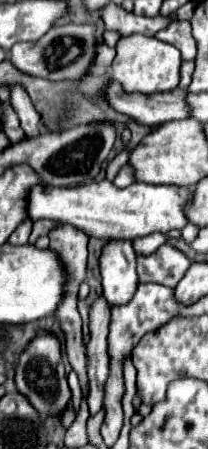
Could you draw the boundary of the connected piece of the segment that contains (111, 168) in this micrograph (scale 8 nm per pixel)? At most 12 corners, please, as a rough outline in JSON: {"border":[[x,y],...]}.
{"border":[[124,148],[105,170],[105,177],[113,181],[121,167],[128,162]]}

